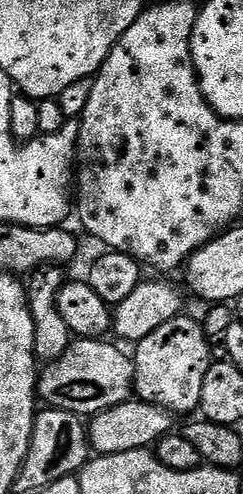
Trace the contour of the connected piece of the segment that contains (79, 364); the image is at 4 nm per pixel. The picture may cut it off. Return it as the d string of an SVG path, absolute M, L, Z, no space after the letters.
M75 339L61 355L38 374L37 397L44 406L80 415L94 415L117 403L132 400L135 363L107 339Z

